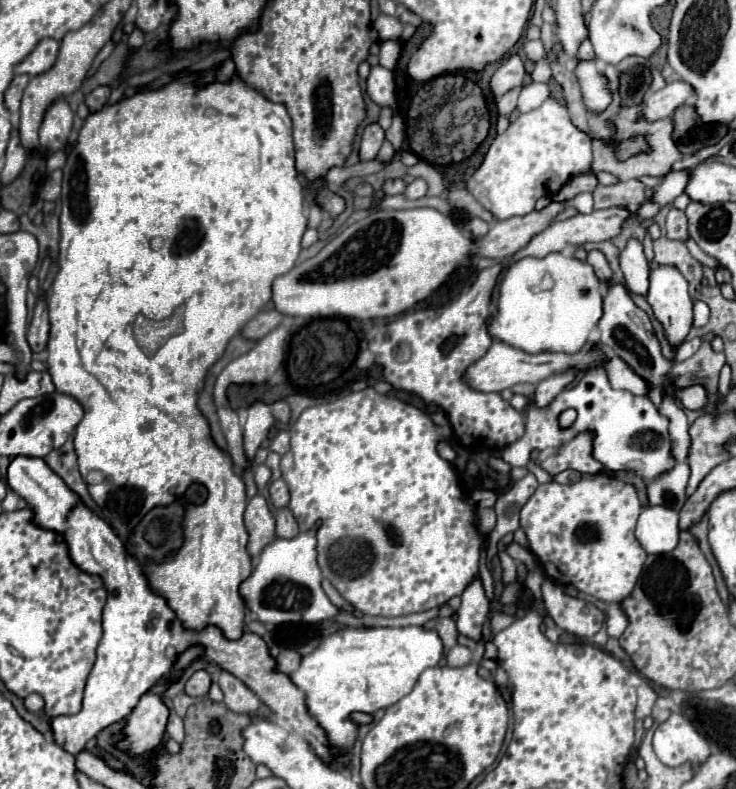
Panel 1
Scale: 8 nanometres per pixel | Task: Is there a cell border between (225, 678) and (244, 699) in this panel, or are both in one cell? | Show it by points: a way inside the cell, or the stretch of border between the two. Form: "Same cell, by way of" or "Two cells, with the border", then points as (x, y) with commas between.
Same cell, by way of (240, 690)

